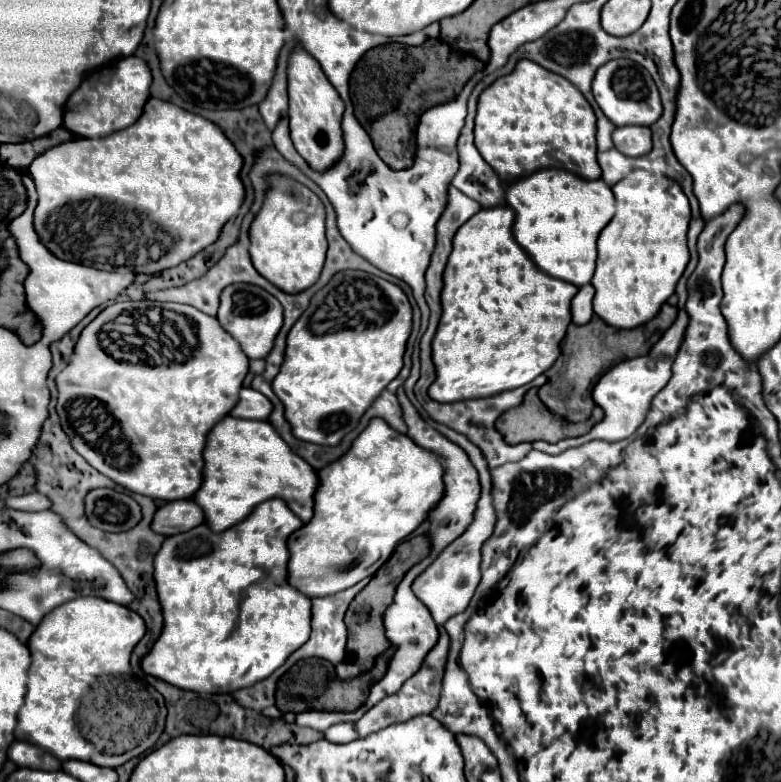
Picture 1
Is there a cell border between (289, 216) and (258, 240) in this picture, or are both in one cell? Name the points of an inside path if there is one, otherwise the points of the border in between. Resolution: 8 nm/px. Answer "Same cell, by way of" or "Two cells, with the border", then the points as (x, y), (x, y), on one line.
Same cell, by way of (278, 232)

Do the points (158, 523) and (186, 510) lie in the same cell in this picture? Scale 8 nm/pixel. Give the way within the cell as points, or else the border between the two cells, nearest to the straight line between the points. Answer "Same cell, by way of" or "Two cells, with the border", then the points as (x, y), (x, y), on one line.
Same cell, by way of (175, 513)

